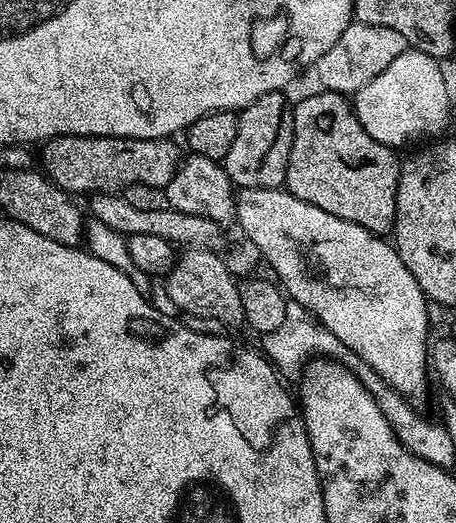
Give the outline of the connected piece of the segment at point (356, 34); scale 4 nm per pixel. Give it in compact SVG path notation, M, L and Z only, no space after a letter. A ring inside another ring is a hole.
M354 20L348 28L344 28L340 40L336 40L336 44L332 44L332 48L328 48L328 52L324 52L324 56L320 56L320 60L314 63L312 70L313 73L318 73L319 87L322 90L352 96L360 88L364 88L368 80L376 80L376 76L380 76L380 72L384 72L388 64L392 64L392 60L396 60L396 56L407 49L404 36L400 36L396 28Z

